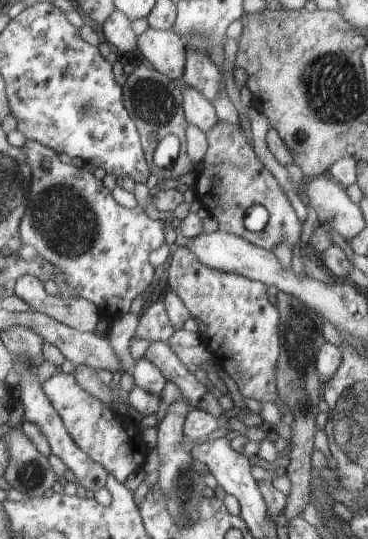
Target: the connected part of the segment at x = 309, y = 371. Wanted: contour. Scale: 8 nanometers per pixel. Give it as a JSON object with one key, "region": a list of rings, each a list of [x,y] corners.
{"region":[[[279,291],[277,293],[276,308],[279,308],[279,314],[283,321],[283,336],[279,346],[283,349],[283,353],[277,361],[277,390],[279,391],[279,402],[278,404],[282,407],[284,413],[291,413],[293,415],[293,424],[291,431],[293,432],[293,438],[290,440],[291,453],[288,457],[291,460],[289,466],[286,468],[286,475],[291,482],[291,493],[288,496],[288,505],[285,507],[285,517],[287,521],[295,519],[302,515],[307,504],[311,503],[309,494],[312,493],[311,485],[311,459],[314,448],[314,436],[316,434],[316,417],[320,413],[318,409],[319,402],[322,400],[322,388],[324,385],[319,381],[320,375],[316,369],[316,356],[318,355],[319,349],[326,343],[323,336],[323,327],[320,316],[311,311],[309,307],[301,299]]]}

